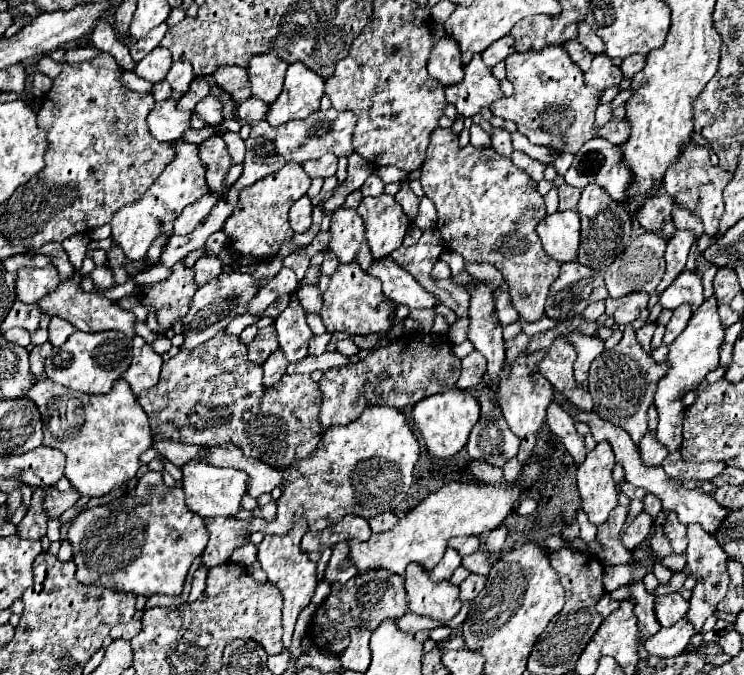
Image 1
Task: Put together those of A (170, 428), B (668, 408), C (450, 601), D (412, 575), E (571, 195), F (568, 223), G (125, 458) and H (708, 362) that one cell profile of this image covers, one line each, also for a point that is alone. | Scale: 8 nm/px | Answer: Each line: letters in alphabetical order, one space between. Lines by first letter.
A
B H
C D
E
F
G

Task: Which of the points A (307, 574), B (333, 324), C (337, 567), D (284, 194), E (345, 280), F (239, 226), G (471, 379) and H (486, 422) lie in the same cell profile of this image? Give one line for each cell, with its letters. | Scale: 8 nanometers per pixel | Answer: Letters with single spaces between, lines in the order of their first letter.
A
B E
C
D F
G
H

